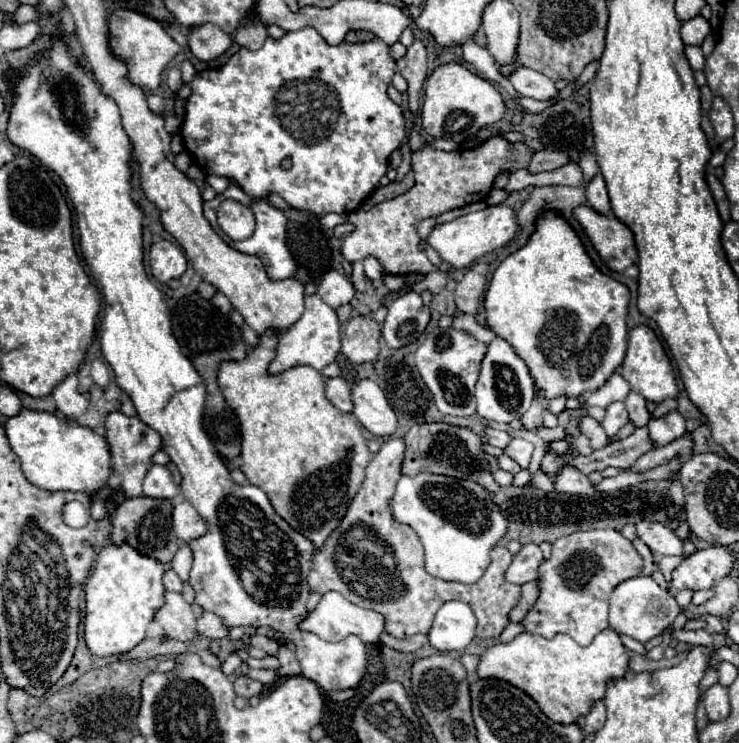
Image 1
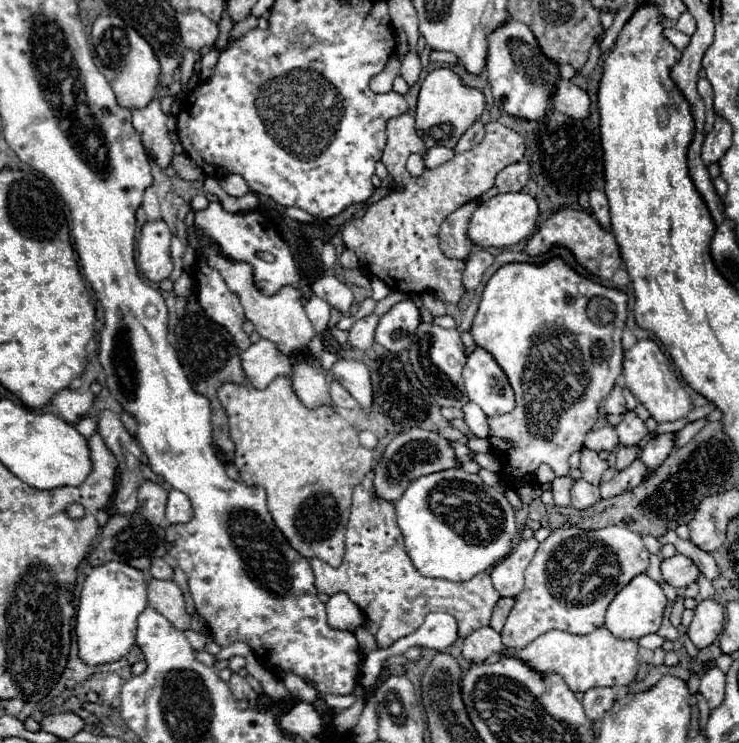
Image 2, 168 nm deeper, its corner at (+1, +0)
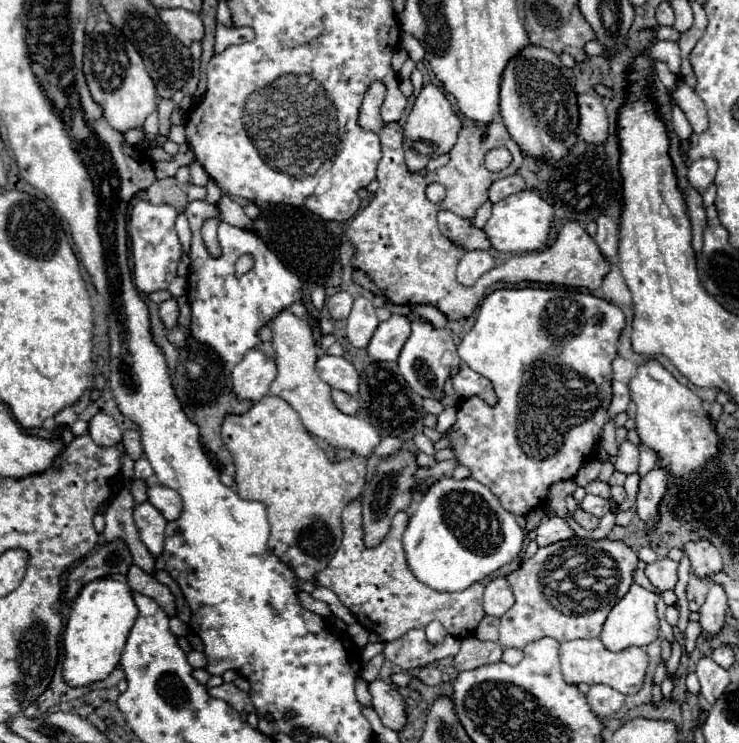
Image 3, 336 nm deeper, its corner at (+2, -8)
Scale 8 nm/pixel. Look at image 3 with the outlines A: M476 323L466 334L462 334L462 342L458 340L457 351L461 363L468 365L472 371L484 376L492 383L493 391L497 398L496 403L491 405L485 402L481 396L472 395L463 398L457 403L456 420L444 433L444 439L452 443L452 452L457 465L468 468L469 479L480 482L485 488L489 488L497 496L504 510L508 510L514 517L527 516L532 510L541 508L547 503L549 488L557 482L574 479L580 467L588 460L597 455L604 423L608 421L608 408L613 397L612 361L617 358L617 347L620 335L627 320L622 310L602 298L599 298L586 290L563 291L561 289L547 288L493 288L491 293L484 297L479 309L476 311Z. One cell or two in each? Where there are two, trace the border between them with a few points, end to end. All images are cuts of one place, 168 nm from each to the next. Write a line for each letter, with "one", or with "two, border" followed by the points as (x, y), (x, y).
A: one

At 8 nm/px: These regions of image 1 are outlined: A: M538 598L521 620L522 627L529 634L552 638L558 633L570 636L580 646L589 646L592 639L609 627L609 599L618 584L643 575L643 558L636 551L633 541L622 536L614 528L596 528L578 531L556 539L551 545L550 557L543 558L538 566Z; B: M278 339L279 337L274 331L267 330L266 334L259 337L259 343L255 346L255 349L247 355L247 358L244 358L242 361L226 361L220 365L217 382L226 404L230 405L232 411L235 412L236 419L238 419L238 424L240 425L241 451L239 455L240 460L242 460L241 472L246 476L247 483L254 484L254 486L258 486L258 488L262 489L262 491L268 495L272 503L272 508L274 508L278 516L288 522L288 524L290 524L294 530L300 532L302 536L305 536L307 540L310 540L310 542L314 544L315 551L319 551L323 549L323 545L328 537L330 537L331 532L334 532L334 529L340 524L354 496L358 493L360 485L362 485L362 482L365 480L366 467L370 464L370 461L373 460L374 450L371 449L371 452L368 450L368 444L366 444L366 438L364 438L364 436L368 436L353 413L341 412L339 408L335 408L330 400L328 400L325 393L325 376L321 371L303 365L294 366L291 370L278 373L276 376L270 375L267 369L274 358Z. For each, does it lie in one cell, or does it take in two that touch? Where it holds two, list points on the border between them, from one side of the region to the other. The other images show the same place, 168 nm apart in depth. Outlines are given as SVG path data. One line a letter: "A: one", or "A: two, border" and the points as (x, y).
A: one
B: one

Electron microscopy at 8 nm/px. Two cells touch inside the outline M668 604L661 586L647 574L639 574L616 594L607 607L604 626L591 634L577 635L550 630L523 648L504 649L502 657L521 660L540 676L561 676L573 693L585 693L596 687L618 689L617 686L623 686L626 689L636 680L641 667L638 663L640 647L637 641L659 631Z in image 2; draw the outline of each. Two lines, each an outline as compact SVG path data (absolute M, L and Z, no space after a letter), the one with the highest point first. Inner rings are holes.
M639 574L616 594L607 607L604 625L616 638L638 641L647 634L657 633L662 626L669 601L661 586L647 574Z
M604 625L587 635L550 630L523 648L504 649L502 657L521 660L540 676L561 676L573 693L585 693L596 687L618 689L617 686L623 686L626 689L636 680L641 667L637 656L639 649L637 641L616 638Z

